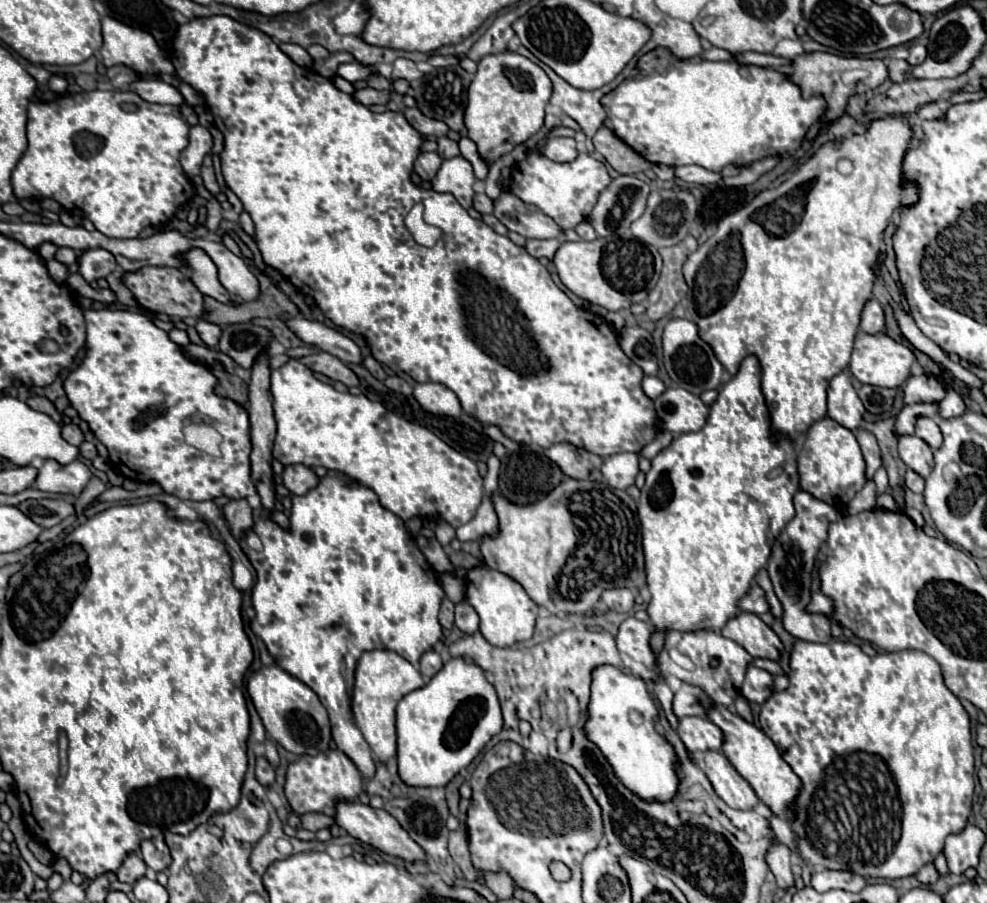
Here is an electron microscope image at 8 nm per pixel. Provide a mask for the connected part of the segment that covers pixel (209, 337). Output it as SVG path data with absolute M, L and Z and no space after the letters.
M199 320L195 328L197 328L201 340L207 346L217 346L217 342L221 338L221 330L223 330L219 324L213 324L213 322L207 322L207 320Z

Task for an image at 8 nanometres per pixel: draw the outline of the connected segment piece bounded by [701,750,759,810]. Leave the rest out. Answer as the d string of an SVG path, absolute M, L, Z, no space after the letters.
M705 752L701 760L701 768L709 778L717 796L731 808L737 810L753 810L759 802L755 790L749 782L733 768L723 752Z

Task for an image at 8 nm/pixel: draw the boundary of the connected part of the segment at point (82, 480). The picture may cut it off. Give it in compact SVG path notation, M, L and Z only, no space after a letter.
M45 460L45 464L39 468L35 486L43 492L79 496L87 486L89 478L91 470L81 460L73 460L65 466L53 460Z

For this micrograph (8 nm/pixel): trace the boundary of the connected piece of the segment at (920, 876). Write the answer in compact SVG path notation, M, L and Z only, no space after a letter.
M929 862L929 864L925 864L915 876L917 876L917 880L923 882L923 884L933 884L933 882L939 878L939 872L935 870L935 864Z

